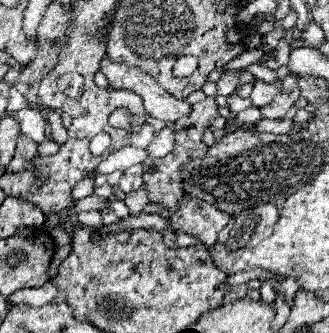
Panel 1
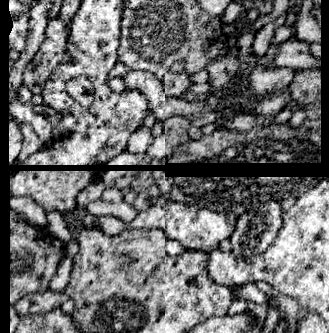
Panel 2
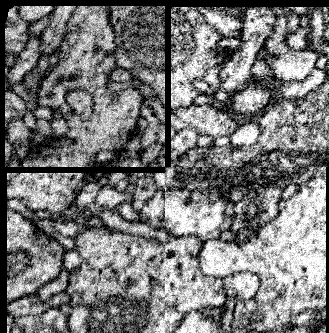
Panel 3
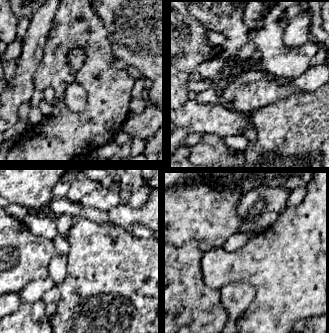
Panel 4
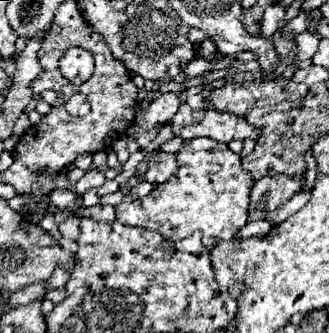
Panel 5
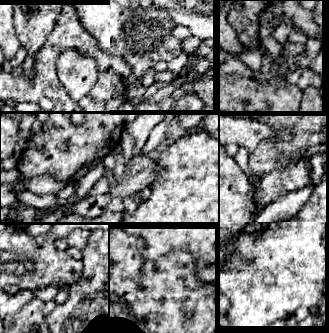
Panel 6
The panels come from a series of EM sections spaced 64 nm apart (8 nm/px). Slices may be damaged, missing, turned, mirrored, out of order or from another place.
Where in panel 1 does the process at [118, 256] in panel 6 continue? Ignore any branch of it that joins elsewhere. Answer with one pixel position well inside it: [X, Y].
[125, 283]

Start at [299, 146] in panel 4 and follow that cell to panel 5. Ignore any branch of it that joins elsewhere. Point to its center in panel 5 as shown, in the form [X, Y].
[281, 147]

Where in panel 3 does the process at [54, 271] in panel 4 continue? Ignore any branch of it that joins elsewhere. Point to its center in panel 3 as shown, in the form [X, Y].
[72, 259]

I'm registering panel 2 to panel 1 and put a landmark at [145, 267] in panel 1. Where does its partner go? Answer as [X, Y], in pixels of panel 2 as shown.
[154, 271]

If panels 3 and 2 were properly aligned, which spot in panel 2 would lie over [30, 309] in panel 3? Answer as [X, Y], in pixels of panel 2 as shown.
[33, 309]

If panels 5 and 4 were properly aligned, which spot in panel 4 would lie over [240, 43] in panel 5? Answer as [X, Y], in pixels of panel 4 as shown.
[246, 44]

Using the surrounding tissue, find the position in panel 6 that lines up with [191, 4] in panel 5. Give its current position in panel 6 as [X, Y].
[185, 3]

